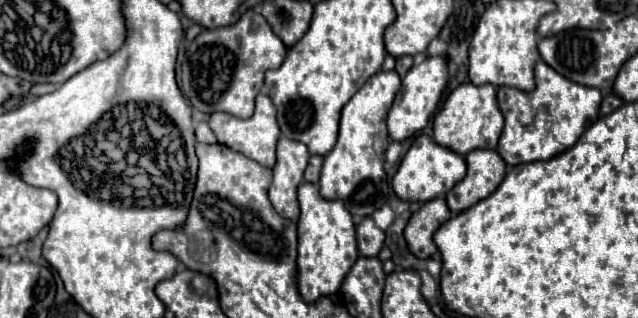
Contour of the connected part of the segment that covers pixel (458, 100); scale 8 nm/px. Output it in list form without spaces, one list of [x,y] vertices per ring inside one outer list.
[[[464,84],[446,98],[442,110],[438,112],[434,120],[434,140],[444,148],[450,148],[452,152],[466,156],[470,150],[476,148],[496,148],[502,128],[504,116],[496,102],[496,88],[492,84]]]

